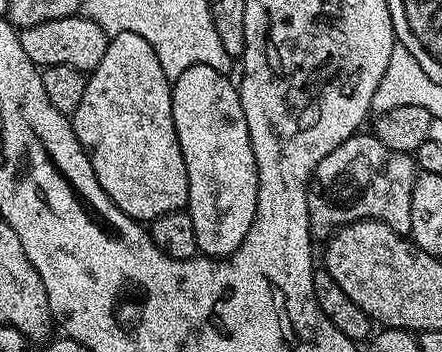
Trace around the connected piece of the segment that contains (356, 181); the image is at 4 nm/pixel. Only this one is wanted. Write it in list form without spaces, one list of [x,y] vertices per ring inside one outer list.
[[[355,134],[340,142],[340,146],[336,146],[328,158],[323,158],[312,174],[308,190],[308,214],[310,230],[315,237],[329,237],[335,230],[346,224],[355,224],[357,220],[378,220],[392,230],[409,233],[412,226],[412,190],[416,177],[414,157],[408,152],[388,150],[388,146],[384,146],[384,142],[372,134],[362,135]]]

